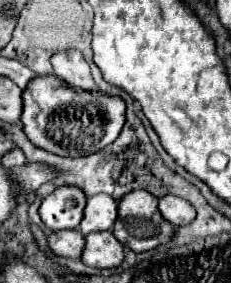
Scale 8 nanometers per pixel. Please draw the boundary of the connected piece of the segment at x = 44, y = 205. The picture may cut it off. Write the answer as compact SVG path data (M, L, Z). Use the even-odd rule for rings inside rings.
M59 186L51 194L47 194L41 202L39 214L47 228L53 232L77 228L83 218L87 196L79 186Z

